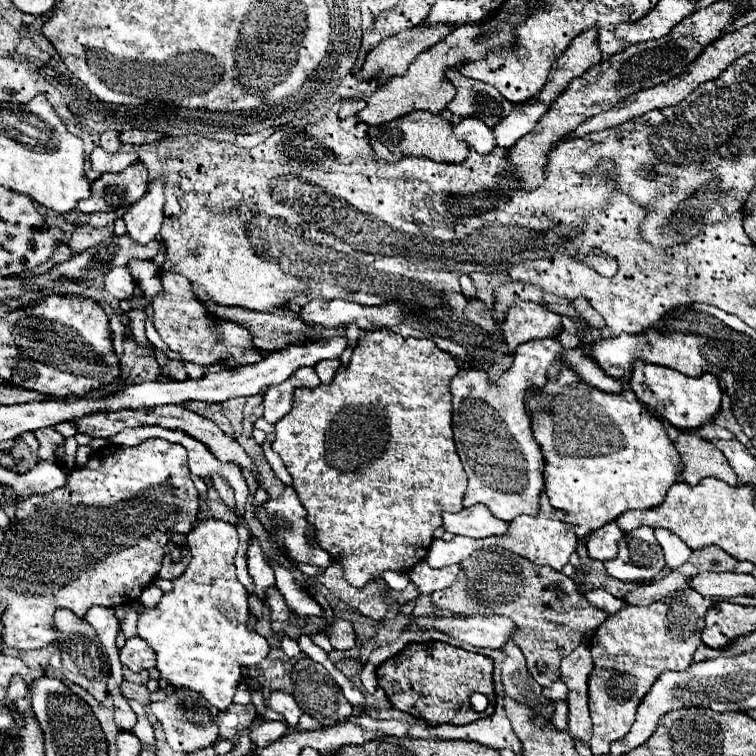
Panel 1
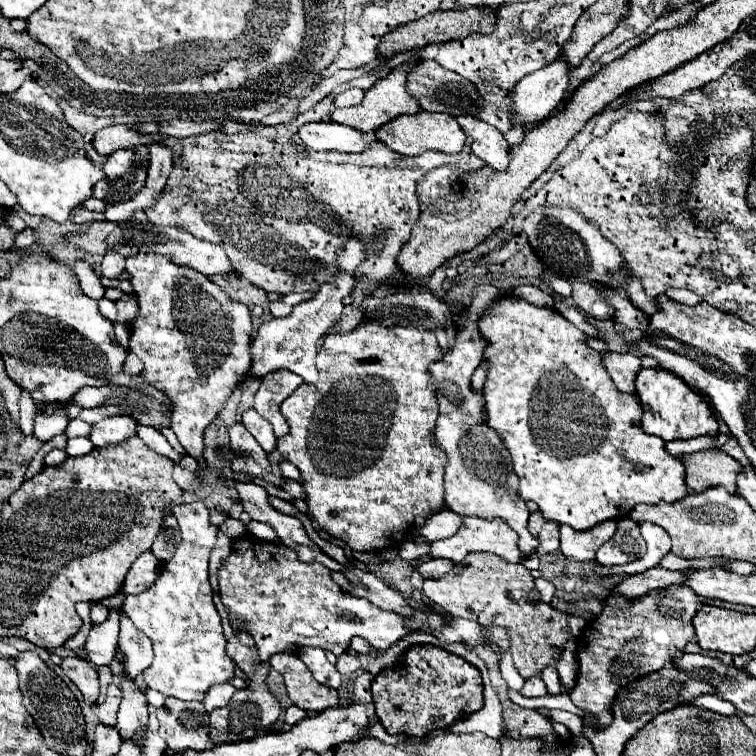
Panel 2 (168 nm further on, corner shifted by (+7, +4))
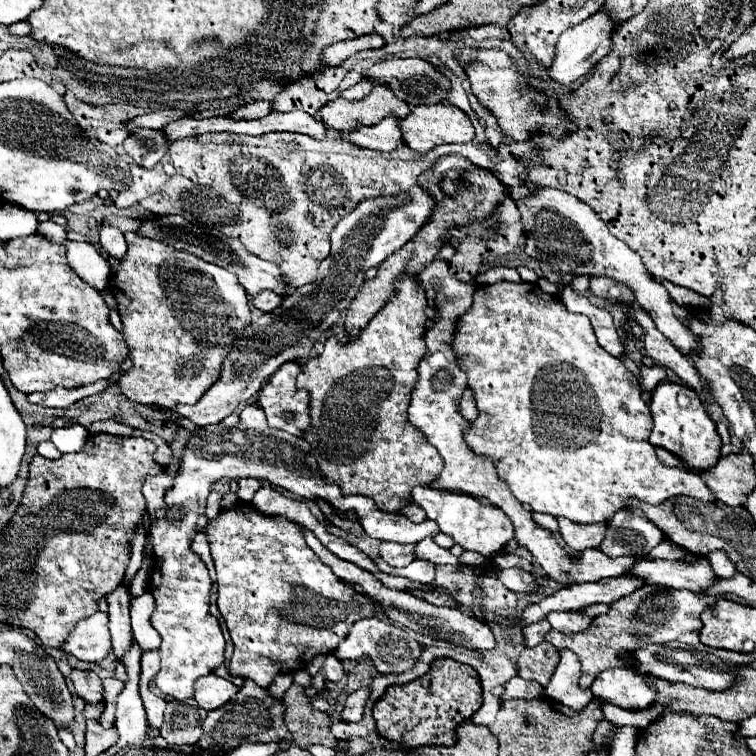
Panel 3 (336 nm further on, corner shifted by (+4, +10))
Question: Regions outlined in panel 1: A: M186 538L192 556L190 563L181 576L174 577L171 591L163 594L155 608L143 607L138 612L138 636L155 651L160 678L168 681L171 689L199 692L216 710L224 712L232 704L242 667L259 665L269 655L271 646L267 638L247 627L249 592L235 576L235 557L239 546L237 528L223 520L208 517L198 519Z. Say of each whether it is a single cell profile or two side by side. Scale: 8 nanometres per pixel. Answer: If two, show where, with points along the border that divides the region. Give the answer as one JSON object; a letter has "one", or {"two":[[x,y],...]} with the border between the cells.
{"A":"one"}

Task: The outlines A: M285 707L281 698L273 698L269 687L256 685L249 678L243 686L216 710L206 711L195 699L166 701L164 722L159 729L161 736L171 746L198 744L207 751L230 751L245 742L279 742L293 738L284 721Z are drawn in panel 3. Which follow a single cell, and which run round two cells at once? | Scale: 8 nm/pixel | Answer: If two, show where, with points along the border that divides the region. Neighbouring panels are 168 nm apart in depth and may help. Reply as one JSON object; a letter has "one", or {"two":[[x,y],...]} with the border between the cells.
{"A":{"two":[[208,711],[202,721],[202,735],[198,743]]}}

